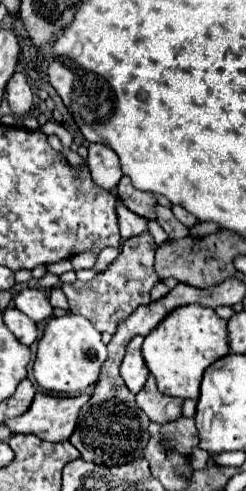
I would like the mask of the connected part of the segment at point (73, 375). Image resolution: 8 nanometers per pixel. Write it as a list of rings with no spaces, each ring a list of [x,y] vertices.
[[[67,313],[63,317],[53,317],[47,321],[43,337],[37,345],[37,357],[33,363],[33,375],[39,387],[53,393],[73,395],[85,391],[97,383],[99,369],[107,359],[107,345],[101,341],[101,333],[83,315]]]

